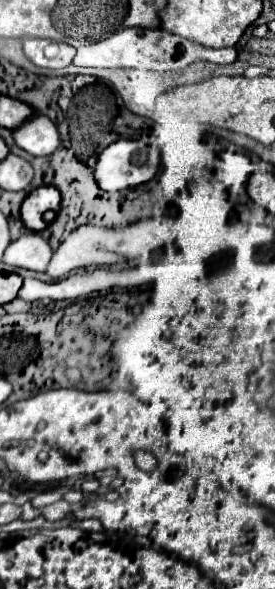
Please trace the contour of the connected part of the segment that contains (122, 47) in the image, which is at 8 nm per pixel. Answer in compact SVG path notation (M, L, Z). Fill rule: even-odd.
M127 28L115 32L113 36L81 46L73 60L75 66L91 66L91 68L149 68L149 70L181 70L195 60L207 60L215 64L231 64L237 60L235 48L203 48L195 46L187 38L179 38L175 34L167 34L167 30L143 30L143 28Z

